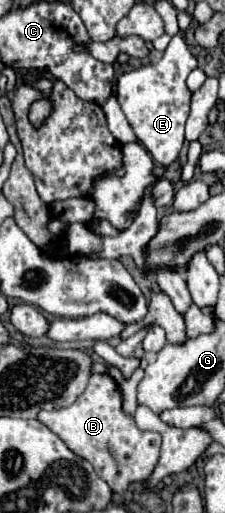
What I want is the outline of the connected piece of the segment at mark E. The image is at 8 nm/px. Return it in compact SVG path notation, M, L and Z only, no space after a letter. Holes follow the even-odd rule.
M176 35L171 38L164 56L150 68L138 68L118 78L116 98L128 118L138 140L148 148L154 162L162 166L174 163L184 145L184 124L190 114L190 90L186 86L188 74L196 68L196 58L190 54L185 41ZM178 146L178 148L174 148Z

